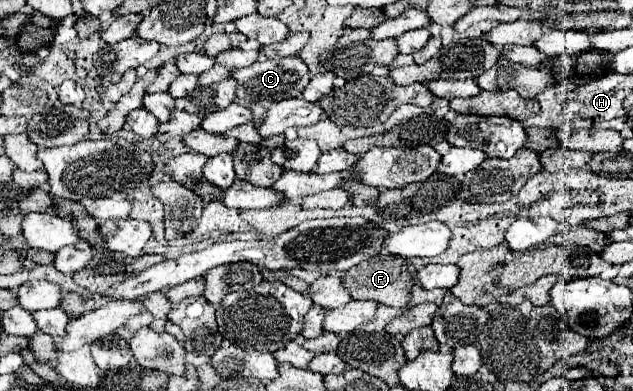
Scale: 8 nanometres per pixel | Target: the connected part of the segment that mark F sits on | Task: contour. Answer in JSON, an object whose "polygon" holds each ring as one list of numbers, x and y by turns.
{"polygon":[[381,253,377,257,371,257,349,271,343,273,343,287,349,291,349,295,357,301,377,301,389,307,405,307,409,301,409,285,415,283,415,273,407,271,407,261,389,253]]}

